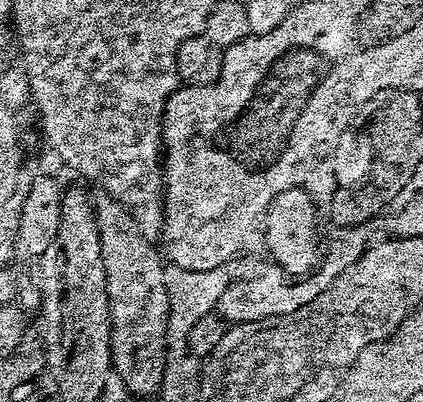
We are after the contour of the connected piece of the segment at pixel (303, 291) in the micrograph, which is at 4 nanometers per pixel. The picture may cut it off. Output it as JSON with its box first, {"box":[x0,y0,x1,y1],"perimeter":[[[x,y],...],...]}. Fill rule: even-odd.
{"box":[217,224,373,324],"perimeter":[[[367,224],[338,227],[334,231],[336,234],[331,247],[328,250],[326,247],[317,269],[310,276],[292,277],[282,267],[271,264],[261,272],[261,276],[253,276],[253,280],[232,280],[225,288],[225,292],[221,292],[221,300],[217,307],[219,316],[224,322],[234,324],[236,322],[256,322],[273,316],[285,316],[289,312],[297,312],[297,308],[321,296],[321,292],[325,292],[325,288],[333,284],[336,276],[345,272],[349,264],[353,264],[367,251],[367,247],[373,242],[370,228],[371,226]]]}

